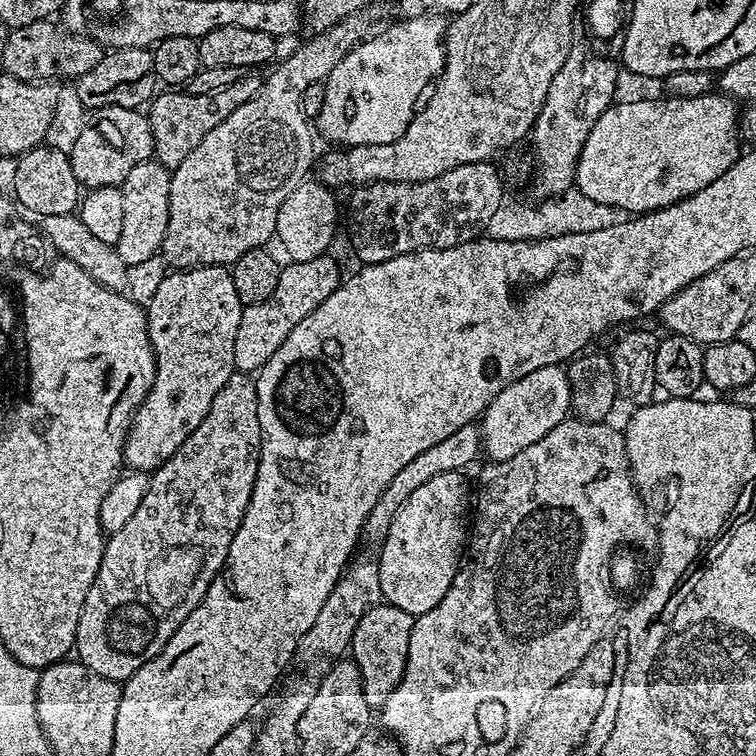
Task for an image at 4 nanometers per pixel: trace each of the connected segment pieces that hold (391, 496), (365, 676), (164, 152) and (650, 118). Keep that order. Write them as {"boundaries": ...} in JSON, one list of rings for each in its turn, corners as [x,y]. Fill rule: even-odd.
{"boundaries":[[[[475,423],[462,426],[462,430],[454,430],[454,434],[450,434],[450,438],[442,438],[442,442],[434,442],[434,446],[430,446],[430,450],[422,450],[422,454],[418,454],[418,458],[406,462],[406,466],[402,466],[402,470],[398,470],[398,474],[394,474],[394,478],[390,478],[390,486],[386,486],[386,490],[382,490],[378,502],[374,502],[374,510],[370,510],[362,529],[363,539],[365,541],[368,539],[373,546],[383,544],[386,534],[390,530],[390,522],[394,522],[394,514],[398,514],[398,506],[402,506],[402,502],[406,502],[406,498],[410,498],[410,494],[414,494],[414,490],[418,490],[418,486],[422,486],[422,482],[430,482],[430,478],[438,478],[438,474],[464,472],[467,464],[474,463],[476,455],[479,457],[481,452],[480,430]]],[[[381,602],[362,614],[362,622],[358,622],[358,630],[354,630],[350,659],[360,675],[362,694],[369,709],[383,708],[386,698],[390,698],[390,694],[402,680],[406,668],[406,650],[410,650],[413,619],[410,614],[406,614],[406,610],[398,610],[398,606]]],[[[244,74],[240,80],[210,96],[194,97],[185,90],[164,90],[164,93],[161,91],[151,101],[146,112],[152,131],[152,151],[155,159],[169,170],[186,162],[186,158],[196,149],[198,142],[202,142],[202,138],[206,138],[206,134],[214,130],[214,126],[226,122],[226,118],[230,118],[230,114],[234,114],[238,106],[250,102],[250,98],[259,94],[261,83],[259,75]]],[[[709,94],[707,96],[695,96],[694,98],[667,98],[668,100],[632,100],[629,104],[613,103],[611,107],[598,118],[598,122],[594,124],[594,128],[590,131],[590,136],[586,140],[585,148],[581,151],[578,158],[575,187],[580,188],[582,194],[586,198],[593,199],[596,203],[605,203],[606,206],[614,207],[624,214],[643,214],[646,212],[656,212],[659,208],[665,208],[671,204],[677,204],[678,201],[686,199],[688,196],[698,194],[698,190],[702,190],[706,186],[710,186],[710,182],[714,182],[714,178],[718,178],[722,174],[726,174],[726,170],[730,170],[730,166],[734,166],[734,162],[742,155],[742,124],[738,119],[738,104],[731,96],[723,94]]]]}

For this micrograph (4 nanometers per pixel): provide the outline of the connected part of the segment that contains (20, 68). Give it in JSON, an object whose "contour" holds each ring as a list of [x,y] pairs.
{"contour":[[[51,19],[39,20],[38,22],[30,22],[30,26],[22,26],[9,31],[8,41],[6,42],[6,50],[2,54],[4,60],[3,71],[9,76],[13,76],[15,80],[24,80],[28,84],[37,82],[60,82],[65,76],[65,81],[75,82],[80,79],[82,74],[90,74],[90,70],[94,70],[94,66],[98,66],[98,62],[105,56],[105,49],[101,48],[98,42],[88,40],[85,36],[75,36],[72,32],[65,32],[59,23],[53,22]]]}

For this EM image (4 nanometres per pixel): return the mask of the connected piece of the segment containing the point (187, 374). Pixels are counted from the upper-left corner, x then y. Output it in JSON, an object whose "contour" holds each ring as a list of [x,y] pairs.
{"contour":[[[206,264],[198,268],[172,270],[162,278],[162,286],[158,286],[158,290],[154,293],[154,298],[150,298],[150,302],[146,306],[148,333],[150,334],[150,342],[152,343],[152,353],[156,359],[156,373],[154,374],[154,382],[146,394],[146,398],[140,404],[138,411],[132,415],[132,424],[128,428],[128,437],[124,443],[123,463],[127,467],[129,465],[134,471],[145,472],[145,474],[155,472],[157,468],[161,468],[184,445],[186,438],[190,438],[190,434],[194,434],[194,430],[198,430],[198,426],[202,422],[202,418],[206,418],[206,414],[210,410],[210,406],[214,402],[218,390],[222,390],[222,386],[226,386],[228,379],[234,375],[236,366],[234,362],[234,338],[238,335],[238,322],[242,322],[244,309],[245,305],[241,304],[238,294],[234,290],[232,273],[227,267],[219,264]]]}

